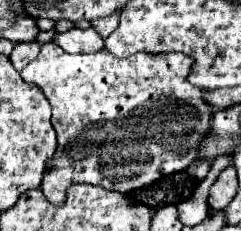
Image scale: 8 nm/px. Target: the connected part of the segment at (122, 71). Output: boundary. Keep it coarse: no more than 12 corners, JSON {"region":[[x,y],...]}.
{"region":[[53,42],[41,190],[127,194],[185,170],[213,110],[191,58]]}

